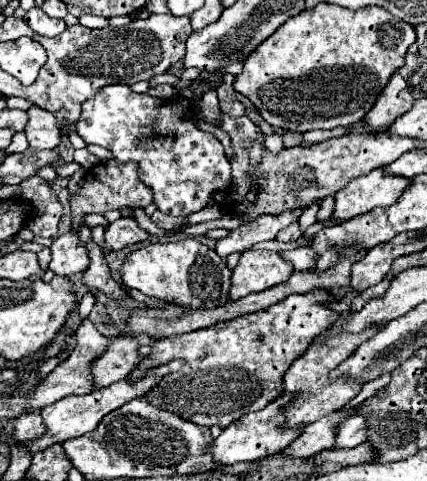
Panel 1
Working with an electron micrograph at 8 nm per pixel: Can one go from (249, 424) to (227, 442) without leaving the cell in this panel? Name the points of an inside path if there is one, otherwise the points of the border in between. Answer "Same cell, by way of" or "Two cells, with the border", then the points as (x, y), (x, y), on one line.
Same cell, by way of (241, 435)

